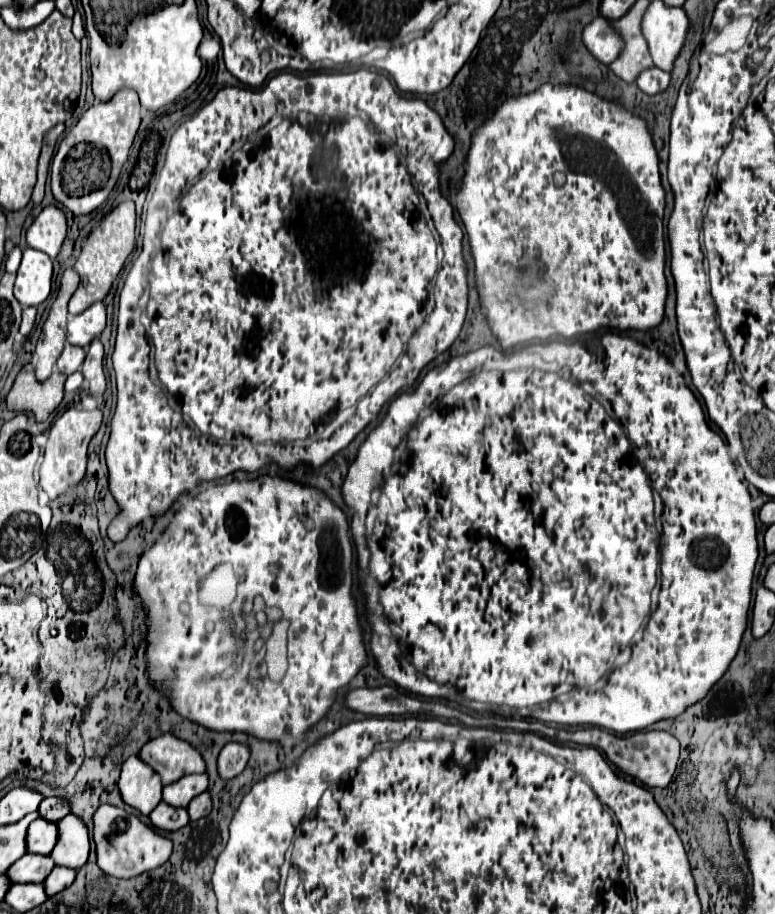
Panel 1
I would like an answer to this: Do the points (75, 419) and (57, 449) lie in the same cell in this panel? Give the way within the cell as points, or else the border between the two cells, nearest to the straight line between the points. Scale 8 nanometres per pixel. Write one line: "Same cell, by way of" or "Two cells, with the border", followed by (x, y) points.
Same cell, by way of (75, 435)

